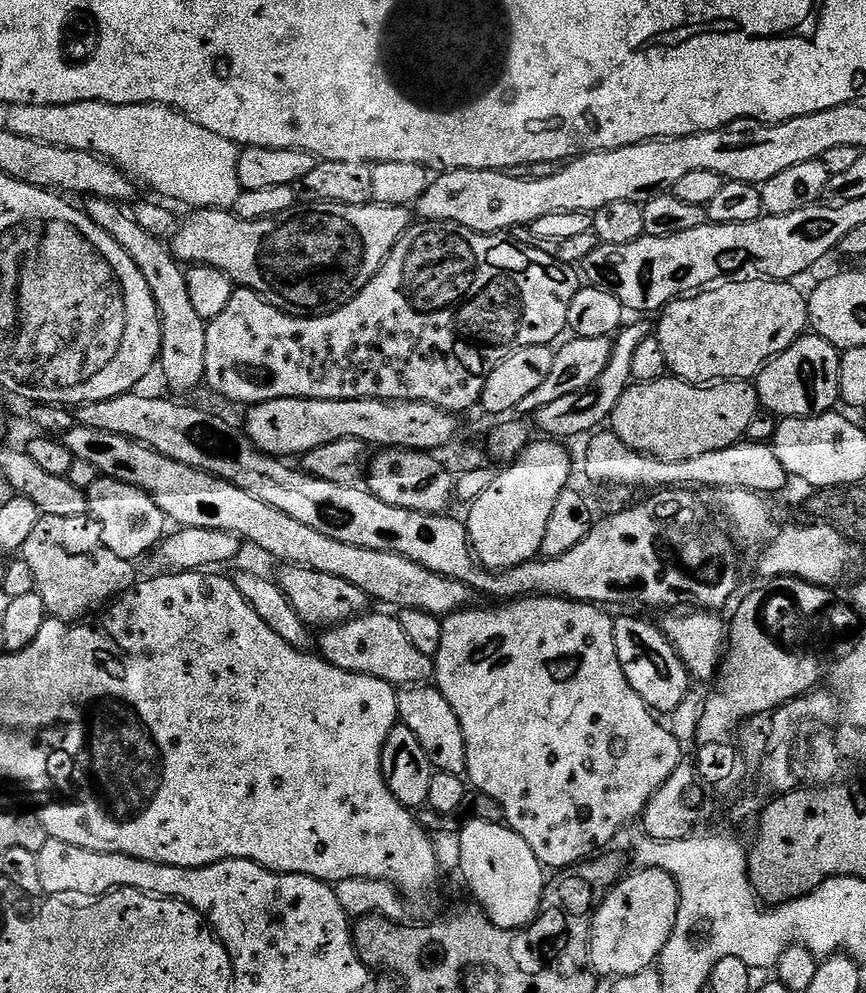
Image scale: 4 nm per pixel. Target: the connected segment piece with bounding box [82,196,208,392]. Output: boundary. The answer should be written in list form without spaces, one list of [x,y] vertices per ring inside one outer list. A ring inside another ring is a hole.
[[[97,196],[87,197],[83,201],[82,211],[94,221],[142,270],[142,278],[146,278],[146,286],[154,294],[156,309],[160,311],[160,359],[159,371],[164,371],[164,380],[176,392],[192,392],[199,384],[205,383],[206,370],[206,330],[208,325],[198,318],[198,310],[194,310],[194,301],[190,299],[190,290],[186,286],[186,271],[181,261],[172,254],[172,249],[154,234],[146,234],[142,226],[132,217],[131,211],[123,203]]]

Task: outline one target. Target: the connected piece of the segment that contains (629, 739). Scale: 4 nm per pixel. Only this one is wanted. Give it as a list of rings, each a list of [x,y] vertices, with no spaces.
[[[529,596],[511,602],[501,603],[498,608],[476,608],[477,606],[469,606],[461,608],[458,612],[451,612],[442,620],[442,646],[438,646],[438,654],[434,658],[434,684],[440,689],[440,692],[446,698],[446,702],[450,702],[450,706],[454,710],[454,714],[458,714],[458,722],[462,726],[462,738],[466,742],[466,780],[469,780],[478,791],[484,796],[489,796],[498,807],[504,811],[502,816],[503,823],[513,828],[522,838],[526,838],[526,846],[530,846],[530,850],[534,850],[534,854],[538,858],[538,862],[544,865],[548,870],[559,870],[562,868],[570,868],[573,864],[583,864],[585,860],[597,855],[598,850],[604,850],[609,847],[608,844],[631,820],[639,821],[644,815],[644,810],[648,803],[651,802],[652,796],[663,785],[670,774],[680,764],[682,759],[682,744],[676,740],[675,734],[667,727],[664,728],[659,724],[657,717],[651,708],[646,706],[646,702],[642,702],[642,698],[638,698],[638,694],[634,694],[634,686],[630,686],[630,682],[626,682],[626,674],[622,674],[622,662],[618,662],[618,650],[614,646],[614,626],[615,619],[610,615],[607,616],[603,607],[586,604],[582,600],[565,600],[563,596]]]

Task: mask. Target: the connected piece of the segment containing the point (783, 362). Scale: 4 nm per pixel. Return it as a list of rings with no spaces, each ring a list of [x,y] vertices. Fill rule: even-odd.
[[[799,336],[782,354],[778,354],[755,377],[756,393],[763,411],[777,418],[823,416],[841,403],[838,386],[840,352],[821,336]],[[837,404],[837,405],[836,405]]]

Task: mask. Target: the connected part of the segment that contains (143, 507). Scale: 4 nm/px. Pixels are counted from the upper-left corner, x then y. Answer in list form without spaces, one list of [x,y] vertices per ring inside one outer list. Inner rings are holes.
[[[97,477],[94,485],[87,490],[89,513],[100,526],[102,542],[120,558],[135,561],[148,550],[152,551],[164,538],[168,519],[157,506],[152,496],[108,477]]]

